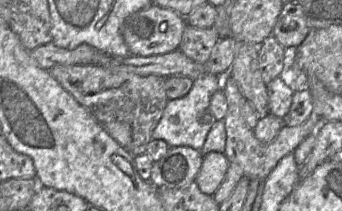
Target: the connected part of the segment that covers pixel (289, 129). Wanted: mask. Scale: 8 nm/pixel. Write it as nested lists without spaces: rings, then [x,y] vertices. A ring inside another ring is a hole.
[[[229,75],[223,76],[222,90],[227,101],[227,112],[224,118],[226,130],[226,145],[224,154],[231,163],[238,164],[244,176],[251,180],[266,180],[278,162],[286,155],[293,153],[298,145],[321,123],[321,118],[316,113],[311,113],[308,119],[297,126],[284,125],[277,137],[268,144],[260,142],[249,128],[241,114],[241,104],[247,101],[239,90],[236,81]]]

